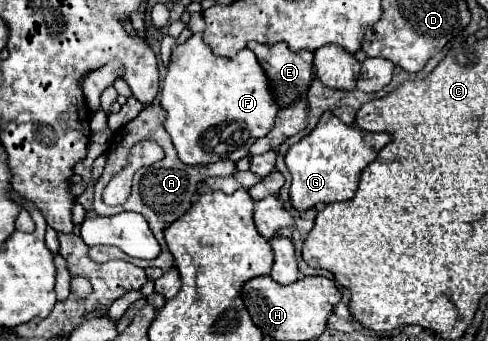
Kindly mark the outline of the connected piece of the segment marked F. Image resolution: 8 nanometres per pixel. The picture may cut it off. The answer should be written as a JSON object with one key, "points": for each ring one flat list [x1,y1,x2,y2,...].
{"points":[[192,34,184,44,172,50,170,64,166,66,166,78,160,90,160,106,166,112,164,128,172,136,178,158,184,164,212,164,218,160,232,160,248,156,250,144,270,132,278,106,268,92,266,76,252,50,244,48,234,58,216,56,210,46,202,42,200,34]]}

